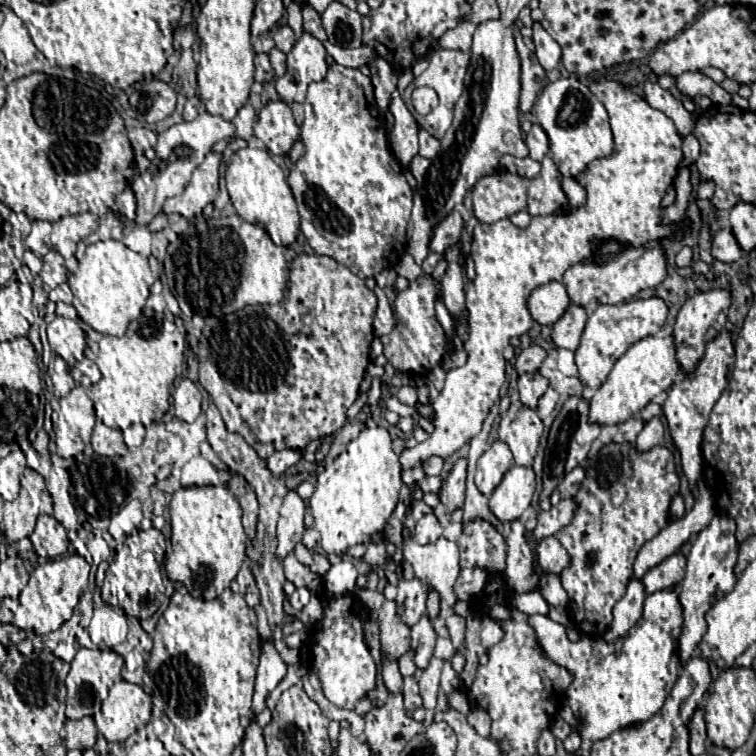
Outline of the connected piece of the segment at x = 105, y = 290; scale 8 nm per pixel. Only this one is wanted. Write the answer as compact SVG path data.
M83 238L77 243L88 243L84 255L78 259L77 270L69 276L77 314L85 324L101 334L123 336L129 322L139 318L149 296L153 284L149 262L117 240L93 242L93 239Z

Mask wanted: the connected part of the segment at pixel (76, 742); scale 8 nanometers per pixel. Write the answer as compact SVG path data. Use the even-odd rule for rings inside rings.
M85 716L81 720L67 720L61 728L61 740L67 748L87 750L95 744L97 738L97 726L91 716Z

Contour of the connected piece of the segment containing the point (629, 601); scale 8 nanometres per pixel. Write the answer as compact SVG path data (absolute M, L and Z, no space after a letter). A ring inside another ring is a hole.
M633 578L627 586L625 596L613 606L613 620L609 630L603 635L604 640L613 642L621 636L625 636L631 626L641 618L643 614L643 602L645 602L645 588L639 578Z

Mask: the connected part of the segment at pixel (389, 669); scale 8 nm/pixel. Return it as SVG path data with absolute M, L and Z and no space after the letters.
M381 654L381 674L383 674L383 682L385 682L387 690L393 692L393 694L399 694L401 686L403 686L403 676L399 672L397 662L387 660L383 654Z

